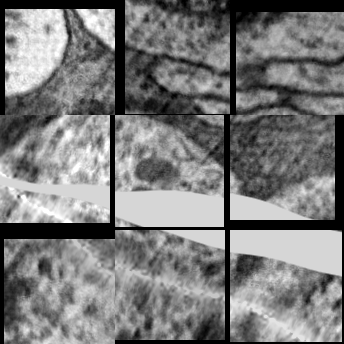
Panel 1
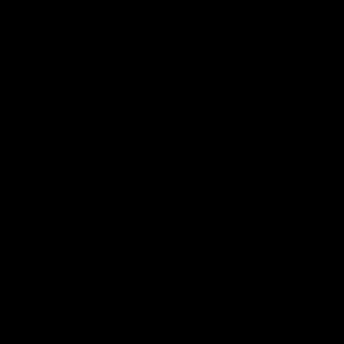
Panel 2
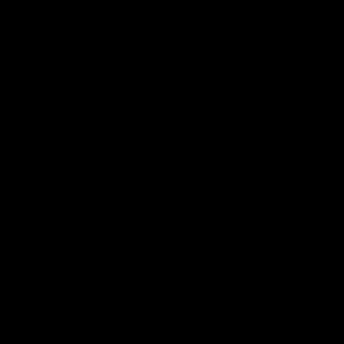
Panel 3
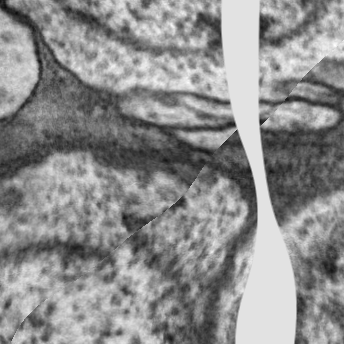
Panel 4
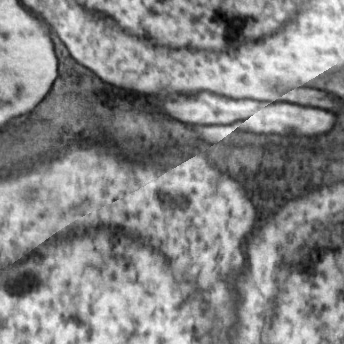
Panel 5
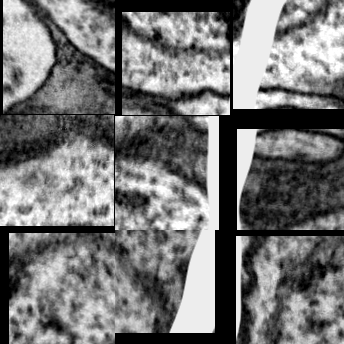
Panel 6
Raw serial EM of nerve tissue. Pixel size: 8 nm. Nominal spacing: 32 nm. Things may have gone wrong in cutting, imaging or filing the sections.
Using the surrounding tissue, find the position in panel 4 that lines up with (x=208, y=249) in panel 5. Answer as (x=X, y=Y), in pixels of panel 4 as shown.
(x=195, y=246)

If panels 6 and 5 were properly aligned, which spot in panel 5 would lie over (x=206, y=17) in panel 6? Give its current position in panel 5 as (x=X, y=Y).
(x=201, y=18)

